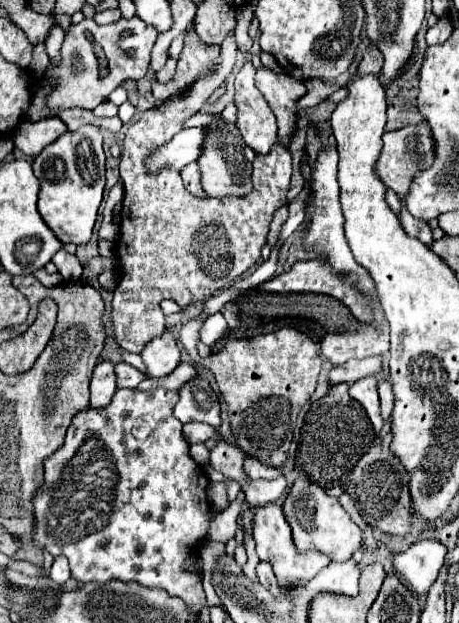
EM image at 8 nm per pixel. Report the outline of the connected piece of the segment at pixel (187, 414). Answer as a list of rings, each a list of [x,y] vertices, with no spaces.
[[[203,377],[193,379],[179,391],[179,401],[173,409],[173,415],[181,423],[191,423],[191,421],[201,421],[209,423],[211,427],[219,429],[221,427],[221,405],[217,395],[213,393],[209,381]]]

